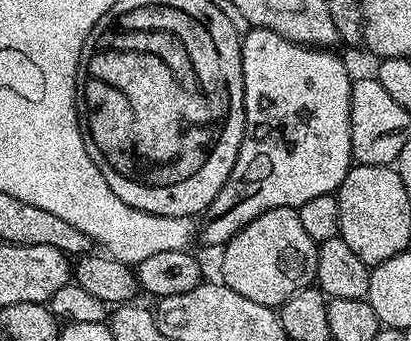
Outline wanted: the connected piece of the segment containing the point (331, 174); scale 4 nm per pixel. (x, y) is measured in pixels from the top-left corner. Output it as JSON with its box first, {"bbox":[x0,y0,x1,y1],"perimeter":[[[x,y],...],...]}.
{"bbox":[201,27,353,248],"perimeter":[[[251,27],[242,36],[245,129],[237,161],[201,223],[201,239],[218,248],[269,209],[299,208],[313,197],[338,192],[353,166],[353,75],[331,49],[294,43],[281,33]]]}

